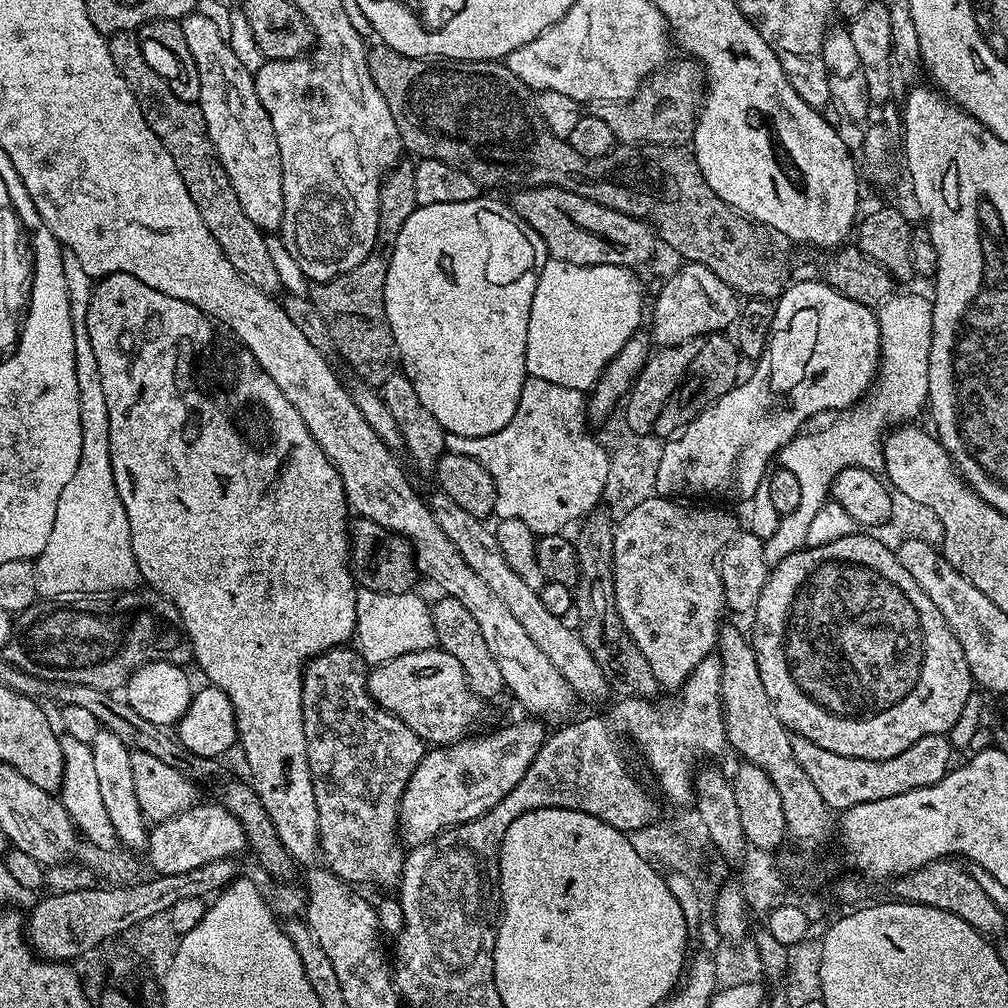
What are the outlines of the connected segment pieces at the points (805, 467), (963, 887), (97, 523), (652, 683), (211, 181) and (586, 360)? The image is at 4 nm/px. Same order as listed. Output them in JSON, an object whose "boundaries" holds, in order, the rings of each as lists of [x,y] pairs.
{"boundaries":[[[[908,292],[905,296],[894,294],[880,305],[876,322],[880,331],[880,366],[870,390],[851,408],[841,411],[829,428],[821,432],[805,431],[795,436],[778,453],[779,467],[794,474],[802,490],[802,498],[793,512],[779,517],[780,525],[773,530],[772,537],[764,540],[764,553],[769,565],[777,564],[791,552],[805,547],[804,539],[810,518],[814,518],[814,514],[818,514],[818,510],[829,499],[833,478],[843,468],[865,468],[879,473],[884,466],[885,430],[911,421],[908,419],[928,403],[931,299],[927,295],[919,296],[916,292]]],[[[941,858],[907,872],[904,876],[897,876],[891,881],[892,892],[896,895],[893,897],[900,902],[925,904],[931,908],[946,910],[985,934],[1002,931],[1006,924],[1002,910],[998,910],[998,906],[990,902],[982,886],[974,882],[971,871],[967,867],[964,869],[960,864],[963,863],[952,858]]],[[[67,251],[62,258],[62,271],[66,273],[70,322],[74,326],[74,370],[78,374],[78,410],[82,414],[82,458],[78,458],[78,470],[74,470],[74,478],[70,478],[70,482],[66,482],[66,487],[62,489],[62,498],[58,498],[50,542],[46,542],[46,550],[42,550],[42,554],[34,561],[36,591],[44,598],[67,598],[73,594],[115,594],[121,590],[135,589],[141,583],[126,506],[122,506],[122,498],[114,482],[114,470],[110,466],[110,418],[106,414],[102,374],[98,374],[98,358],[94,358],[94,346],[90,346],[90,334],[86,330],[86,310],[90,310],[94,280],[86,274],[86,270],[82,270],[78,258]]],[[[596,510],[580,526],[580,533],[574,536],[580,571],[580,576],[574,585],[574,617],[576,616],[575,623],[578,625],[582,642],[586,642],[586,650],[594,654],[594,662],[602,666],[613,693],[620,692],[616,694],[621,697],[655,697],[658,685],[654,672],[650,670],[650,664],[646,662],[646,658],[642,658],[642,650],[638,650],[633,640],[628,639],[628,632],[624,629],[624,623],[616,609],[614,574],[612,573],[613,521],[611,519],[608,521],[600,510]]],[[[113,32],[106,43],[110,58],[114,58],[114,66],[118,66],[118,74],[126,78],[126,86],[130,86],[142,110],[142,118],[146,118],[146,126],[158,134],[158,142],[162,142],[162,146],[166,146],[166,154],[174,158],[174,166],[178,166],[178,174],[182,174],[182,182],[186,182],[186,190],[190,190],[190,198],[194,198],[194,206],[198,206],[198,214],[202,214],[206,230],[214,234],[214,242],[222,246],[222,254],[230,258],[230,266],[234,266],[246,282],[258,286],[258,290],[279,293],[278,273],[267,250],[265,233],[246,218],[246,210],[242,210],[242,202],[238,202],[238,194],[234,194],[234,186],[230,186],[230,178],[226,178],[226,170],[210,142],[199,103],[182,102],[182,98],[170,90],[168,83],[150,70],[146,58],[142,58],[142,46],[136,32]]],[[[549,260],[544,264],[544,269],[540,272],[538,286],[534,290],[534,298],[530,306],[530,326],[526,330],[526,366],[529,376],[542,378],[546,382],[558,382],[558,386],[570,386],[574,390],[587,393],[595,386],[596,381],[604,373],[604,367],[616,357],[618,350],[626,346],[630,337],[637,335],[640,319],[645,319],[646,304],[644,308],[644,292],[640,289],[640,280],[637,273],[631,268],[615,268],[612,264],[599,264],[598,266],[578,266],[577,264],[567,264],[561,260]]]]}

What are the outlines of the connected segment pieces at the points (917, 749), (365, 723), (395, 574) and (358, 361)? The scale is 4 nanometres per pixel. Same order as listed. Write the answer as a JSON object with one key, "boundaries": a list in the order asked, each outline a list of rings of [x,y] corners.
{"boundaries":[[[[944,734],[926,736],[918,738],[914,746],[906,746],[902,754],[894,754],[894,758],[867,760],[834,754],[834,750],[822,750],[822,746],[814,746],[810,738],[793,735],[792,749],[794,758],[798,758],[798,766],[806,770],[806,778],[814,782],[818,794],[822,794],[828,807],[843,810],[852,804],[878,802],[878,798],[894,798],[894,794],[906,794],[915,788],[937,784],[950,771],[954,745]]],[[[341,646],[332,648],[328,652],[323,652],[321,656],[313,656],[304,667],[304,685],[302,686],[302,718],[304,719],[304,729],[306,730],[306,746],[308,747],[308,761],[310,762],[310,774],[312,775],[312,785],[314,786],[314,798],[318,806],[318,826],[320,827],[320,850],[323,863],[328,871],[332,872],[340,880],[346,880],[353,885],[377,884],[380,888],[395,889],[400,882],[402,866],[404,865],[405,849],[402,847],[401,837],[398,835],[398,821],[400,818],[400,800],[406,790],[407,783],[410,782],[411,775],[414,774],[421,758],[426,753],[425,741],[406,726],[394,714],[390,714],[381,704],[377,704],[373,696],[368,692],[369,665],[364,663],[360,653],[352,646]]],[[[356,518],[350,524],[350,551],[348,563],[352,576],[360,588],[369,588],[386,594],[402,594],[413,591],[412,583],[418,580],[416,557],[405,536],[388,532],[378,522]]],[[[373,254],[354,266],[354,270],[332,280],[313,283],[310,288],[310,299],[318,314],[322,314],[322,322],[326,322],[333,349],[340,351],[349,370],[357,376],[355,379],[369,386],[384,384],[386,378],[398,372],[396,343],[384,305],[387,273],[388,256]]]]}

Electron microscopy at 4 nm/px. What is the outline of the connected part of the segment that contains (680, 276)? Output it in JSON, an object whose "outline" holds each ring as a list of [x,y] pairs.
{"outline":[[[681,263],[681,268],[665,282],[656,296],[656,305],[651,305],[650,320],[652,316],[652,332],[650,340],[653,345],[660,348],[669,348],[680,344],[684,340],[699,341],[714,332],[724,332],[731,329],[740,313],[741,301],[714,270],[701,264]]]}

